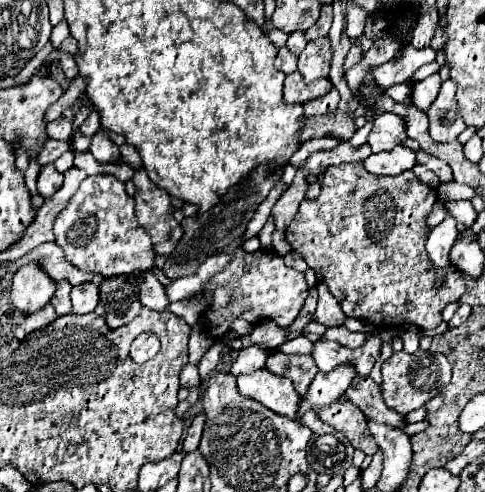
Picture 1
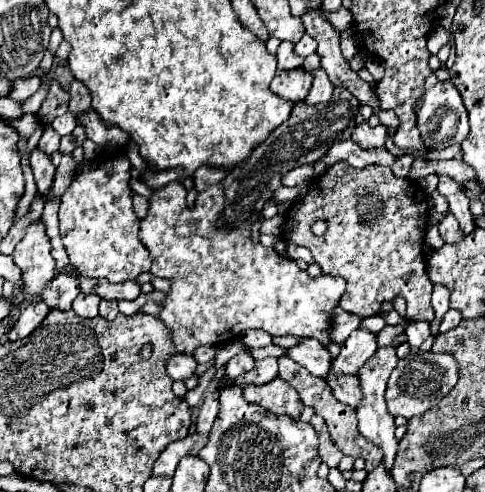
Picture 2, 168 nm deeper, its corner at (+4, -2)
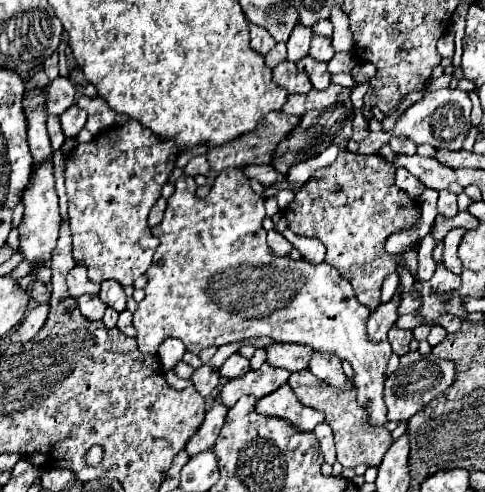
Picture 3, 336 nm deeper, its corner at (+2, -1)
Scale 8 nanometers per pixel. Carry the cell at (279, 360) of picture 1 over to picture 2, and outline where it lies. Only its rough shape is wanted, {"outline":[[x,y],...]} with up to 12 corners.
{"outline":[[278,358],[278,376],[324,418],[344,454],[382,462],[382,450],[358,432],[356,410],[338,402],[324,378],[292,358]]}

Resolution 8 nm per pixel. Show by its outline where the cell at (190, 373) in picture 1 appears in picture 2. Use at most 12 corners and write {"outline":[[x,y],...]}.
{"outline":[[188,354],[168,360],[172,380],[186,380],[196,372],[196,360]]}

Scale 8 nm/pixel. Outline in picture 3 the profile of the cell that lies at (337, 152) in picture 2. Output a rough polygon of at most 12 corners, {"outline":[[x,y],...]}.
{"outline":[[398,155],[394,167],[406,167],[426,187],[452,191],[456,183],[450,167],[432,157]]}

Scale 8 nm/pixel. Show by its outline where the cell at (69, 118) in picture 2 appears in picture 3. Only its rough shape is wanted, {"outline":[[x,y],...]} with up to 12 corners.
{"outline":[[76,105],[60,115],[64,135],[76,137],[88,113]]}

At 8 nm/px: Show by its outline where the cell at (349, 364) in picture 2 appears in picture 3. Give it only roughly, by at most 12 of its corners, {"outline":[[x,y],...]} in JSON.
{"outline":[[400,289],[368,321],[372,341],[384,341],[398,319]]}

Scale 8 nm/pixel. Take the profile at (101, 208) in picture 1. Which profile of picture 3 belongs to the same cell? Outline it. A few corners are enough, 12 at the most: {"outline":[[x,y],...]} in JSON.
{"outline":[[134,119],[78,143],[72,253],[94,283],[152,265],[148,213],[176,167]]}

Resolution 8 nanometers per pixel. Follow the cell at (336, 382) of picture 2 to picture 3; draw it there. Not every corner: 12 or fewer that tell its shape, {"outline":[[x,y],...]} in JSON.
{"outline":[[312,353],[308,367],[318,379],[342,387],[348,377],[334,353]]}

